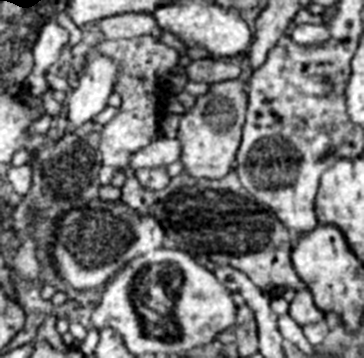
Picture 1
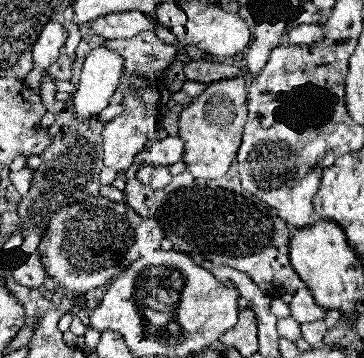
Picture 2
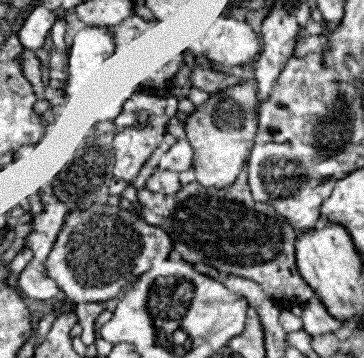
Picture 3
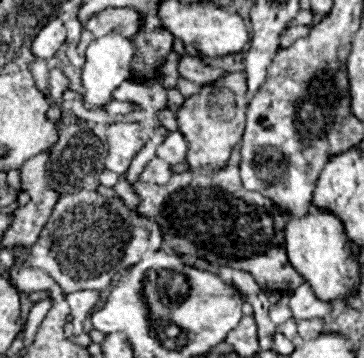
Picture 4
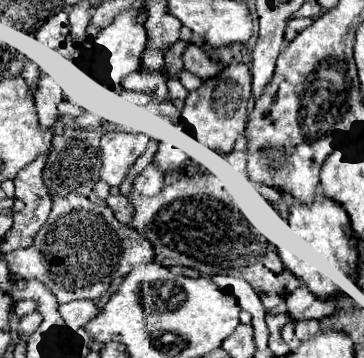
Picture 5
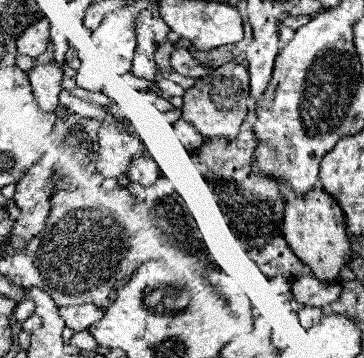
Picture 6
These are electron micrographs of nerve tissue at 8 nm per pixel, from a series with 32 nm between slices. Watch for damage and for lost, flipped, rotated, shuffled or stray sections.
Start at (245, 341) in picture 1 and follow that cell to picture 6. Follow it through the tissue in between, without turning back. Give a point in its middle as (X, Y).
(240, 352)

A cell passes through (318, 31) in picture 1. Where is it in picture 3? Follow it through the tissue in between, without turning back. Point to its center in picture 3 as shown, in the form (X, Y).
(308, 44)

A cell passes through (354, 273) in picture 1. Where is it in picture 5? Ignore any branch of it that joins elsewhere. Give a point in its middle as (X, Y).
(321, 235)

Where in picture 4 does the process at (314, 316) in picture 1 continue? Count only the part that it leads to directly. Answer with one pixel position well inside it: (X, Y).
(305, 305)

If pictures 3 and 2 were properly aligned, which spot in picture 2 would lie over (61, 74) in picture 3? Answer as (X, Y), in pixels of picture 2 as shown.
(73, 86)

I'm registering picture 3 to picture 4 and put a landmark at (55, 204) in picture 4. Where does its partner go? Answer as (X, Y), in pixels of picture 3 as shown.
(66, 216)

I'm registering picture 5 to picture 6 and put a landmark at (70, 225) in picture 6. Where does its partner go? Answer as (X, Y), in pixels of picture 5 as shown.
(70, 221)

